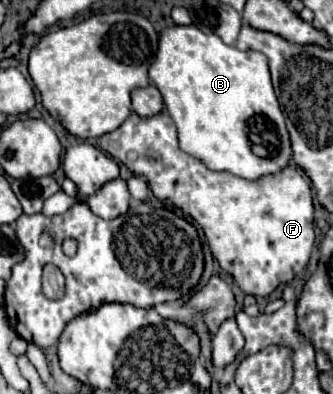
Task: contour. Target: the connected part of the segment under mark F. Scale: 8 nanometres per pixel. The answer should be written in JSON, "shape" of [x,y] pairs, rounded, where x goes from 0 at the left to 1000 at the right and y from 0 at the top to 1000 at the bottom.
{"shape":[[[498,279],[456,299],[396,289],[354,330],[300,350],[300,376],[366,406],[402,442],[438,447],[444,472],[474,508],[517,508],[553,543],[577,548],[577,558],[613,584],[661,680],[703,706],[727,741],[757,751],[805,751],[841,721],[871,721],[913,690],[949,619],[943,518],[931,462],[895,437],[889,421],[865,421],[847,442],[823,442],[823,452],[781,452],[775,462],[727,457],[691,437],[631,437],[601,406],[541,381],[529,320]]]}

